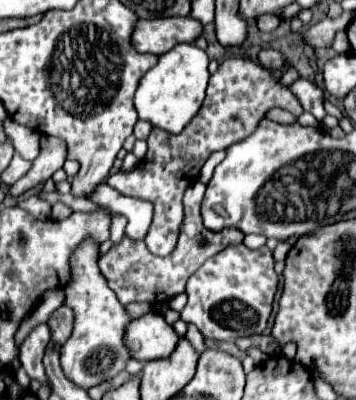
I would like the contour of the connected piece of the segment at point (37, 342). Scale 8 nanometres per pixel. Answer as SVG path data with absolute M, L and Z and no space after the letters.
M39 324L25 336L19 348L19 360L25 372L29 374L29 378L39 380L41 384L47 382L47 376L43 370L43 354L45 354L47 344L49 344L49 328L47 324Z

